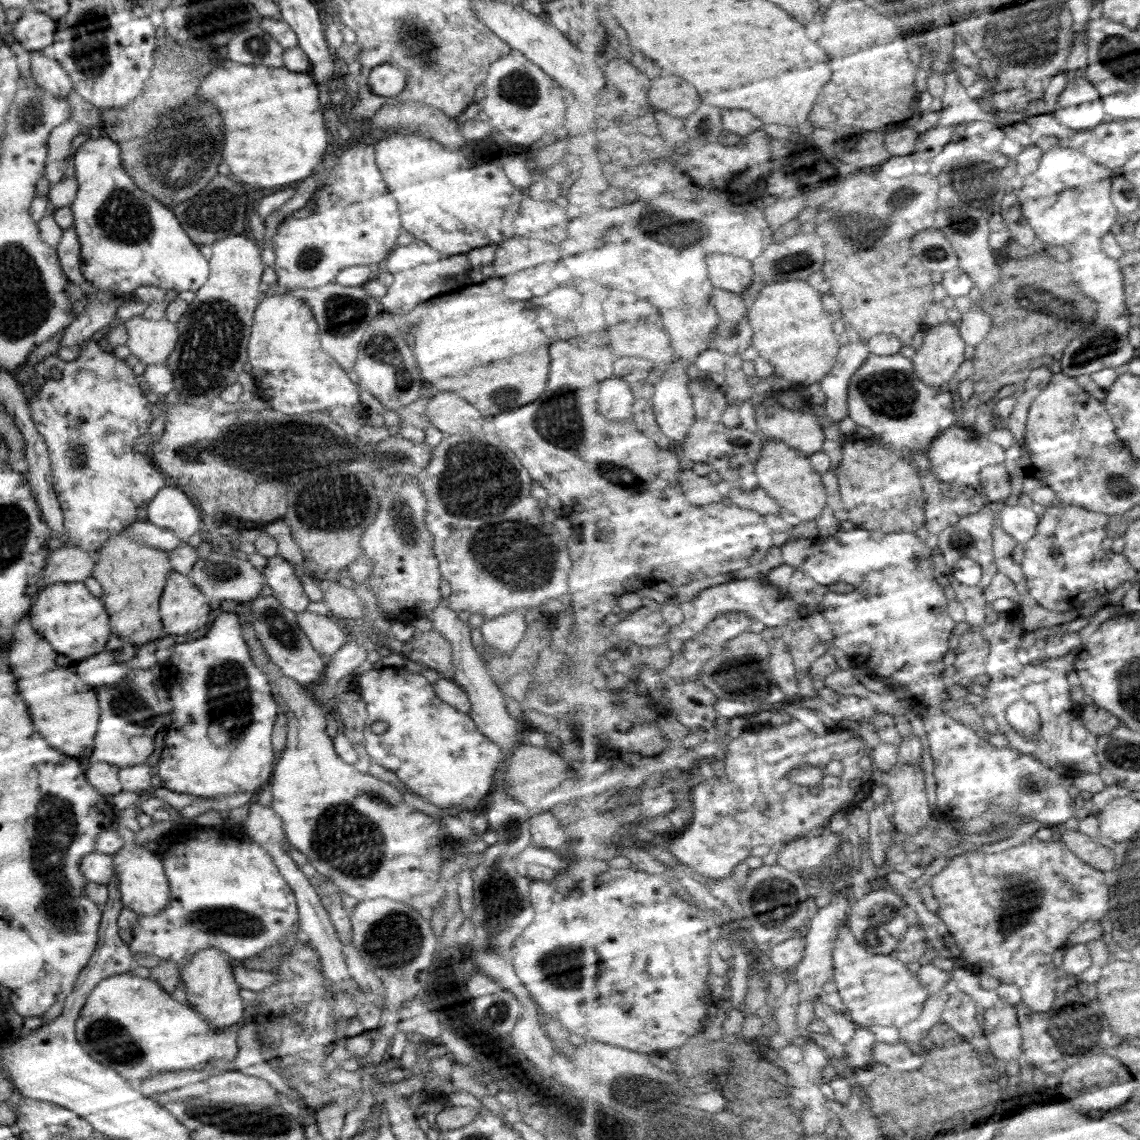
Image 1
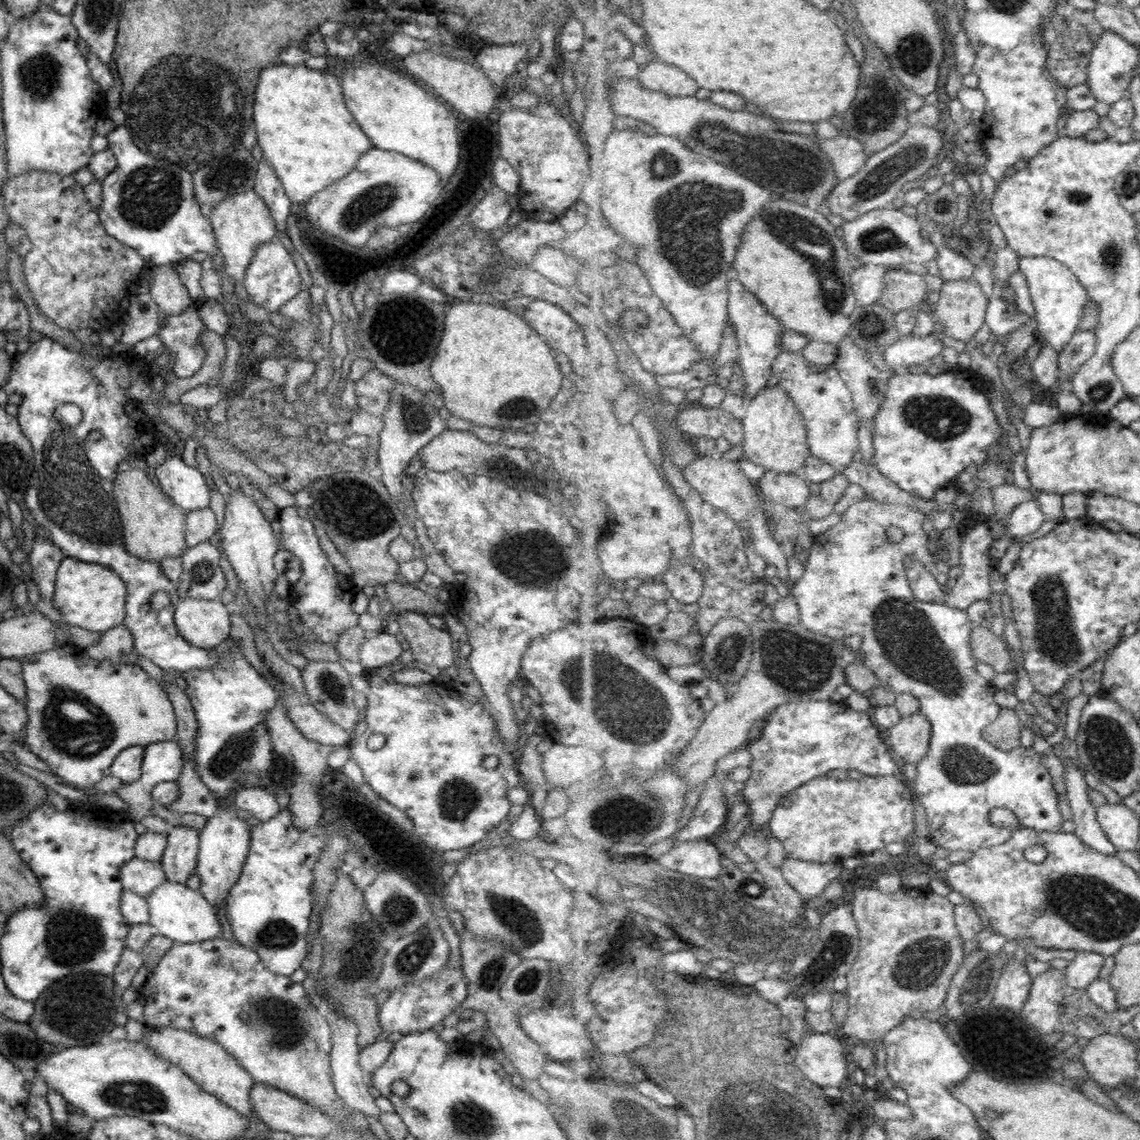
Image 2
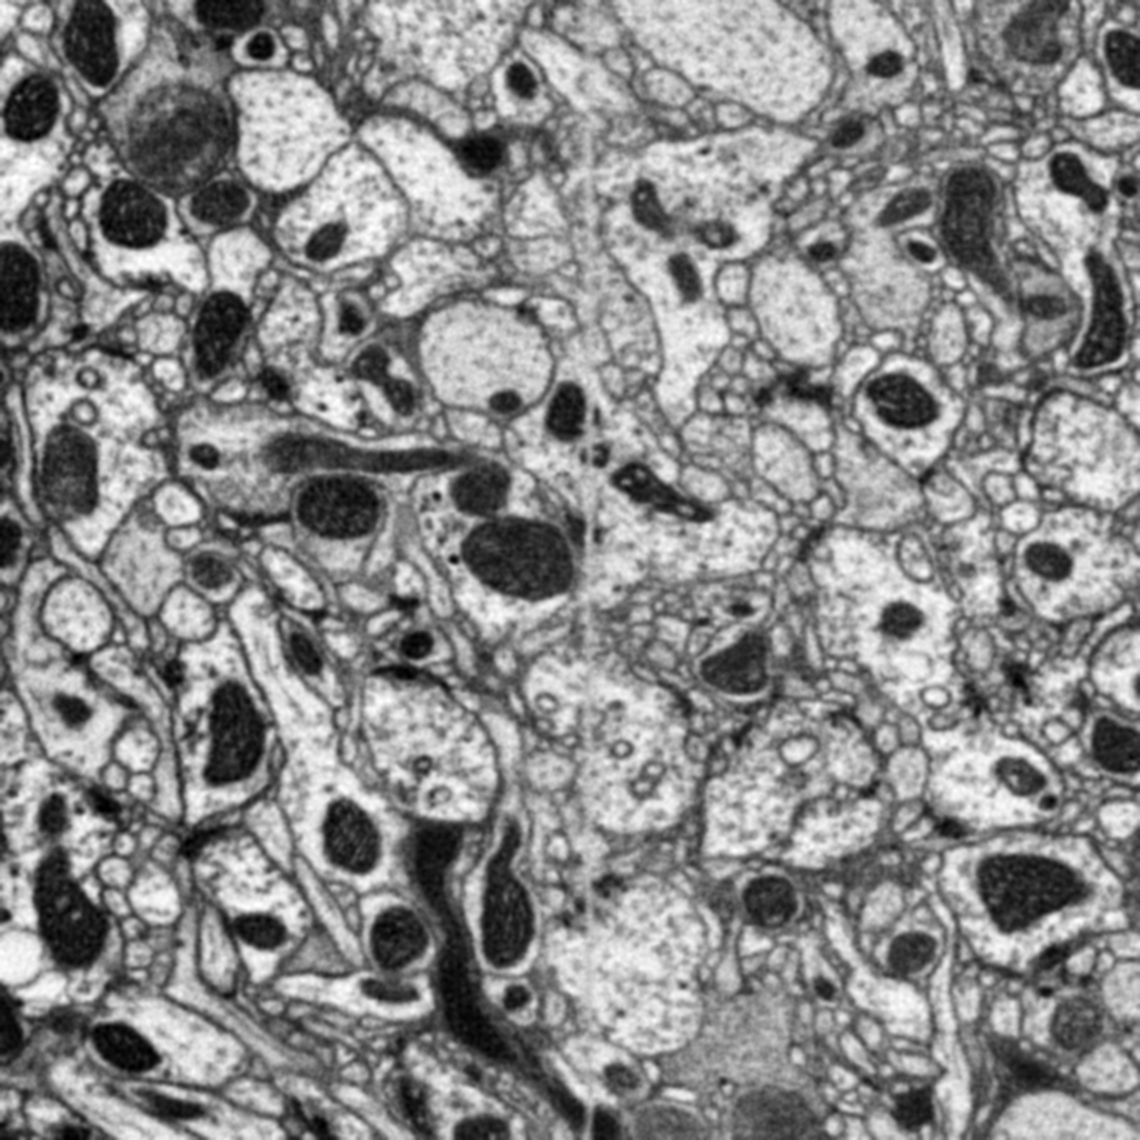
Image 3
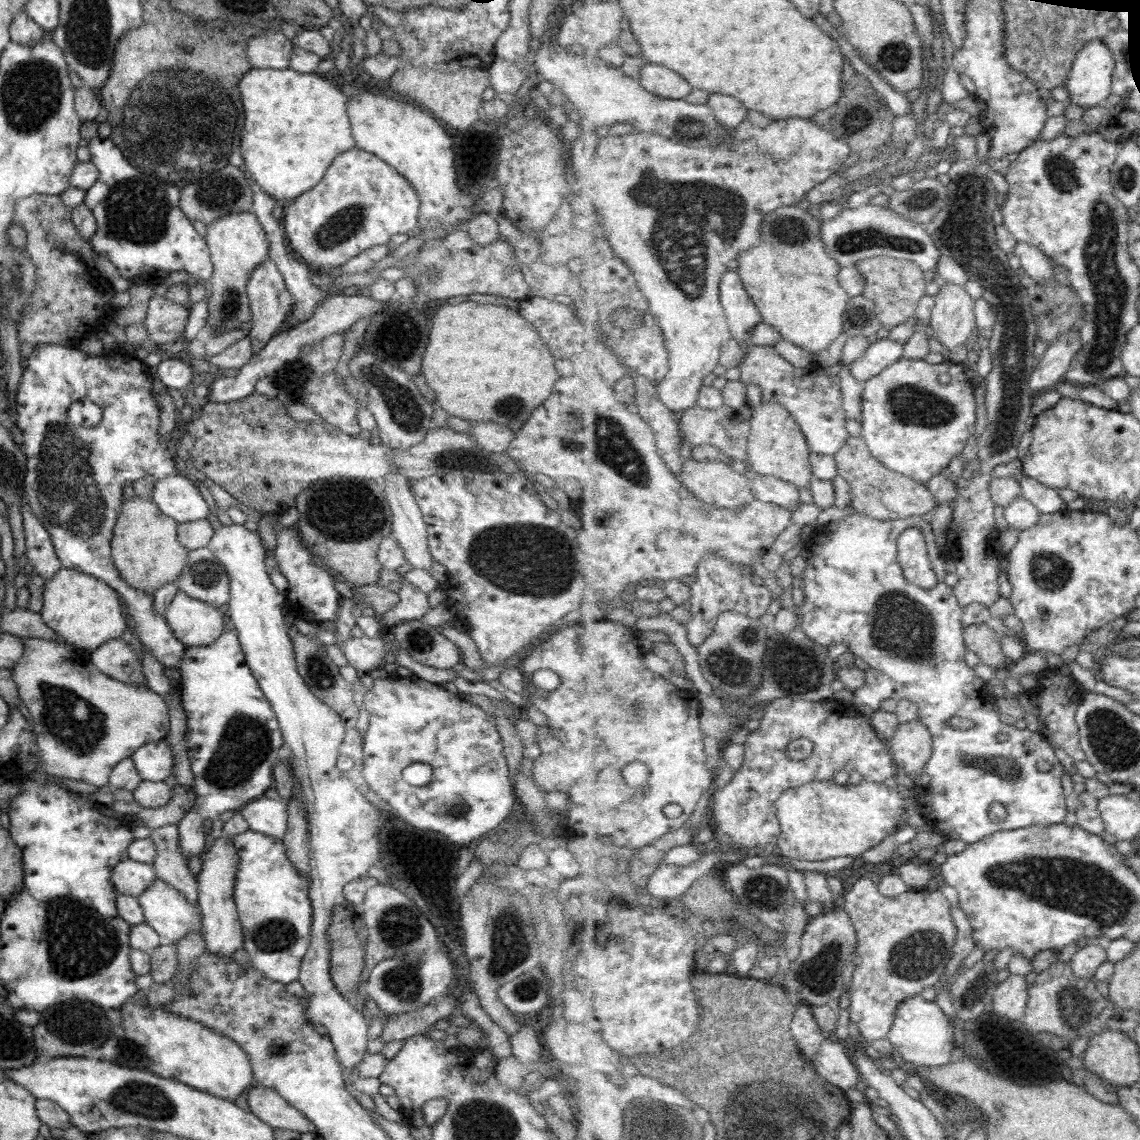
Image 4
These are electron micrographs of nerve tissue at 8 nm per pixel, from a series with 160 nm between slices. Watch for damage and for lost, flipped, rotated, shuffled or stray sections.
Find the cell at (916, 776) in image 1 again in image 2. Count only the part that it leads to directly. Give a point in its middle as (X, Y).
(911, 737)

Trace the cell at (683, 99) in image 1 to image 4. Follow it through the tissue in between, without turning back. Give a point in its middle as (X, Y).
(667, 83)

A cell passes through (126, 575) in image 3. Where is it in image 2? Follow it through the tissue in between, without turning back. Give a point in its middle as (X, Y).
(153, 529)

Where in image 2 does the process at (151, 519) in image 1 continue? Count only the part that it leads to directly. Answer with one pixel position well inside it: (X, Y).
(184, 487)

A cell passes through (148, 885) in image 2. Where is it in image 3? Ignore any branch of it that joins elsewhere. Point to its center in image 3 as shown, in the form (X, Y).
(113, 872)

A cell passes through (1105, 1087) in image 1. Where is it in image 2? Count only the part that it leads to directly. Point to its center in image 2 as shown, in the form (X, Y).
(1112, 1061)

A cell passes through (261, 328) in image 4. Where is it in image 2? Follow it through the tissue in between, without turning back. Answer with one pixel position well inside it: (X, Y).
(270, 280)

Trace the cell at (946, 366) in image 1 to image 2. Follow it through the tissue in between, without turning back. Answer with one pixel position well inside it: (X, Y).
(961, 310)

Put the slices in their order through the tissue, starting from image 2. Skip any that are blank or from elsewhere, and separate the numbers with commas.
2, 4, 3, 1

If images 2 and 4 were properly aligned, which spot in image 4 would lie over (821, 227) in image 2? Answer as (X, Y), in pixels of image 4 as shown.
(815, 222)

